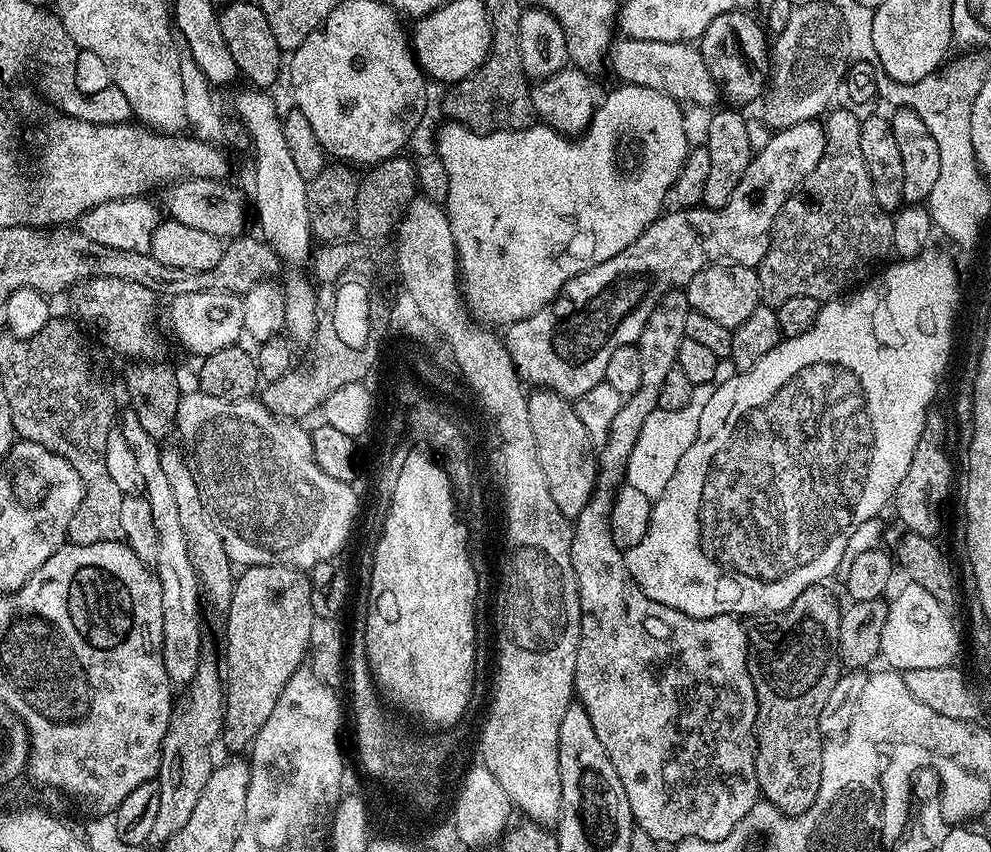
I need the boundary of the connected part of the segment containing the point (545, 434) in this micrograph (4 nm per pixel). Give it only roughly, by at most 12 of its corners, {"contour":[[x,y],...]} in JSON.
{"contour":[[533,391],[538,462],[563,516],[598,487],[598,452],[573,401]]}

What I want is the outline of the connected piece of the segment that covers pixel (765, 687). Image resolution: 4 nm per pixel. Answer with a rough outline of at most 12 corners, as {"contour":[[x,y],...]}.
{"contour":[[824,584],[753,619],[763,799],[811,804],[817,713],[842,675]]}

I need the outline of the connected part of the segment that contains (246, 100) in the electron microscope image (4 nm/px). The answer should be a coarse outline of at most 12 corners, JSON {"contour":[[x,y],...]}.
{"contour":[[264,90],[236,96],[256,155],[261,237],[281,265],[314,252],[308,181]]}

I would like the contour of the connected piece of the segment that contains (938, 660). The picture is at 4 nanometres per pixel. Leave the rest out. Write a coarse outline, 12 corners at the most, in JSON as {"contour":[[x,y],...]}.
{"contour":[[908,582],[891,597],[887,667],[946,666],[960,652],[949,609]]}

